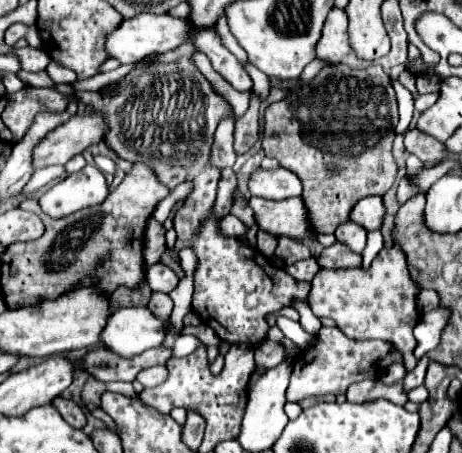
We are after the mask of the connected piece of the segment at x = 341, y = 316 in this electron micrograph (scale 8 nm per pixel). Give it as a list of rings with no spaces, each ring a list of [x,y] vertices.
[[[397,246],[383,248],[369,270],[319,270],[311,280],[309,306],[315,316],[333,318],[343,334],[355,340],[389,340],[395,344],[399,354],[403,354],[403,366],[413,372],[417,360],[413,358],[415,338],[413,328],[419,322],[419,312],[415,306],[417,284],[407,274],[405,254]]]

